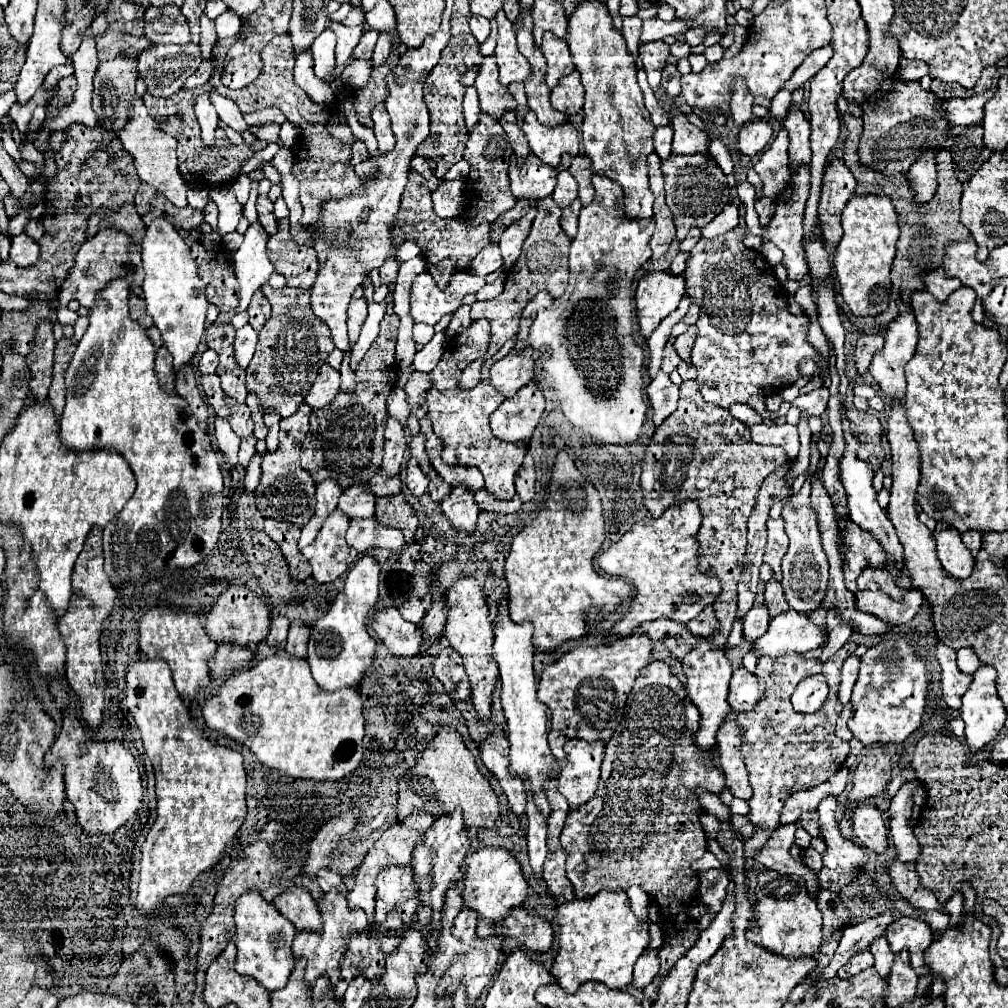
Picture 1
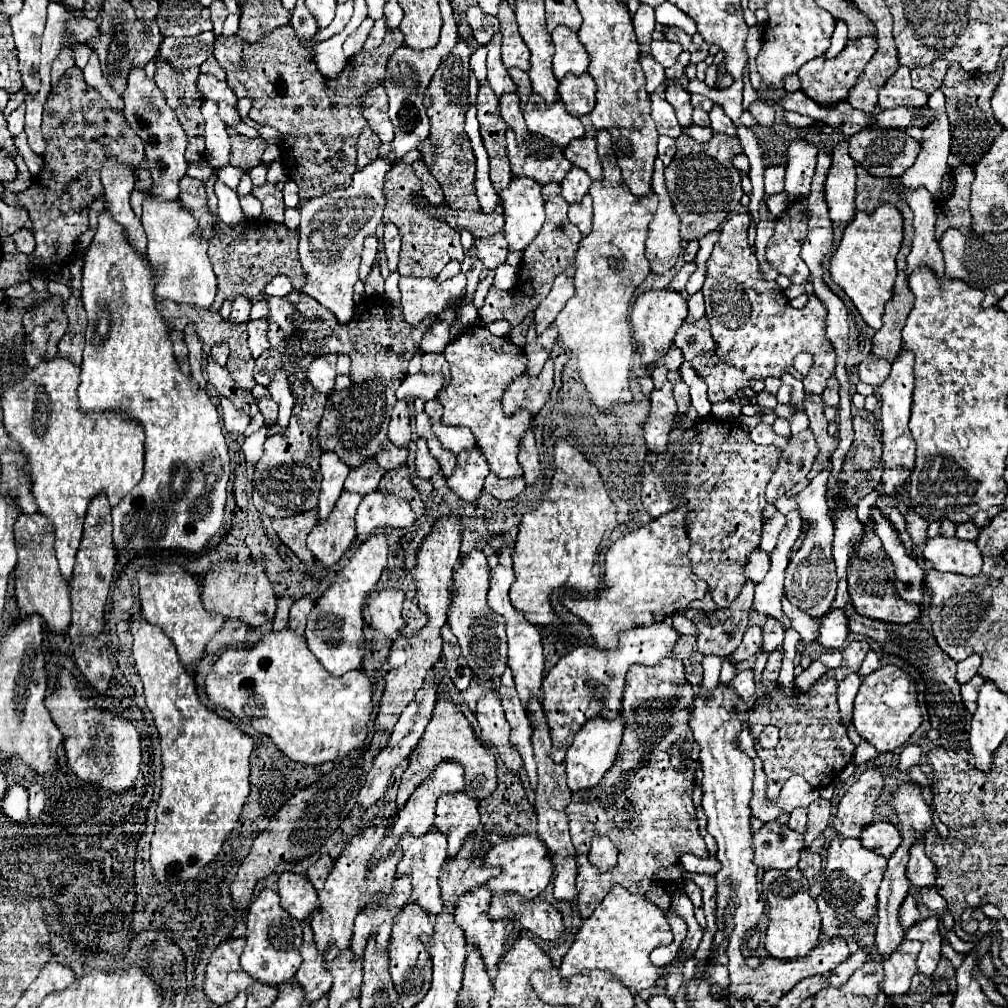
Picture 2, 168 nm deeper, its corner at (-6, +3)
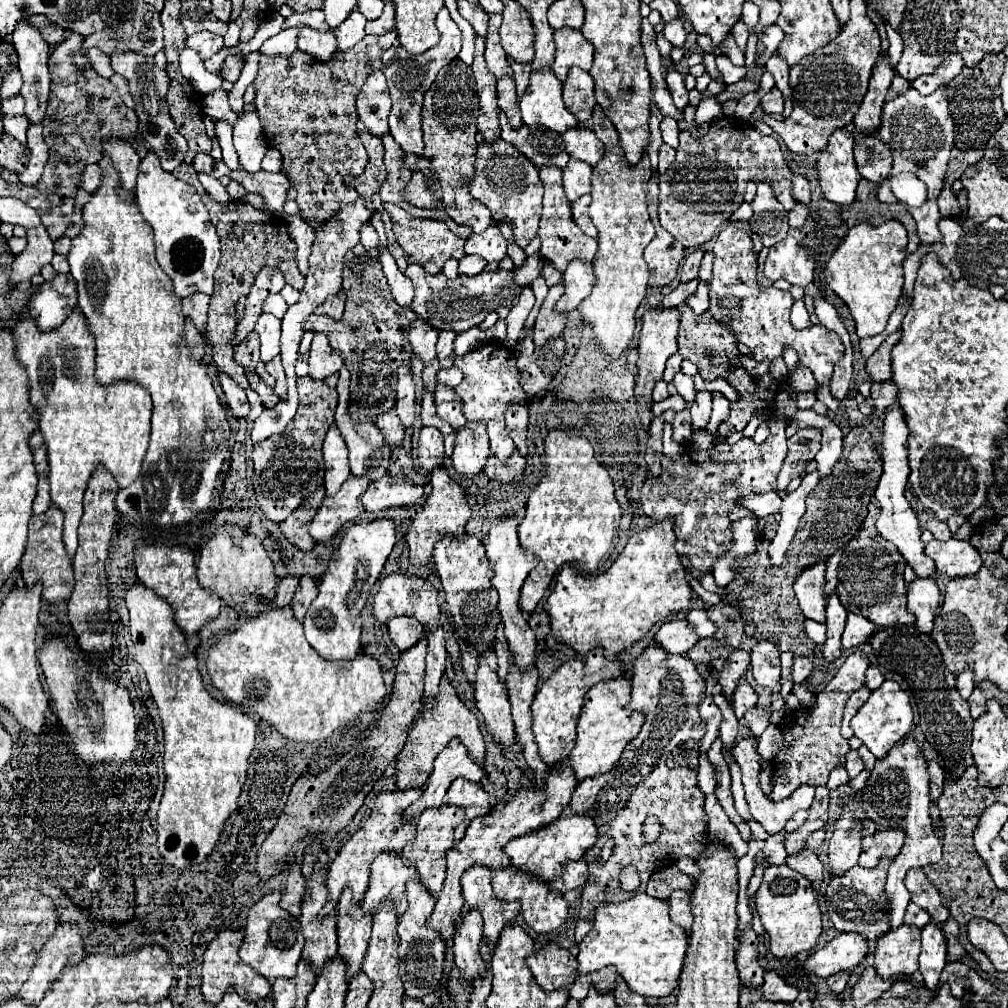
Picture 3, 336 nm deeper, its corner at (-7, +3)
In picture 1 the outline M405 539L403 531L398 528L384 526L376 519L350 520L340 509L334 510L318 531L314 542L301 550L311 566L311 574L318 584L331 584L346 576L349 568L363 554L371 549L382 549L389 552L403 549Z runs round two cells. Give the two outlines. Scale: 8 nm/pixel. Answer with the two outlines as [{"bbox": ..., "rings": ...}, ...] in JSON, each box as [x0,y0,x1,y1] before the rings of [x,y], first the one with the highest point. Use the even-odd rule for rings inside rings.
[{"bbox":[301,509,359,584],"rings":[[[340,509],[334,510],[314,542],[301,550],[311,566],[312,578],[318,584],[331,584],[341,579],[359,560],[359,552],[345,540],[350,522]]]},{"bbox":[345,519,405,556],"rings":[[[376,519],[352,520],[346,531],[345,540],[360,556],[370,553],[371,549],[395,552],[403,549],[405,545],[402,530],[384,526]]]}]

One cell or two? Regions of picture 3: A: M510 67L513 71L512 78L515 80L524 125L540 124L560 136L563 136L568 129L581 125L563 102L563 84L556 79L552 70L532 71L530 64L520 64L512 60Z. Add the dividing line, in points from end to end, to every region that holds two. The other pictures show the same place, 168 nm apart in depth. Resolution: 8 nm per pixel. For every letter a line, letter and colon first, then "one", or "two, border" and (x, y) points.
A: two, border (532, 71), (525, 90), (519, 99)

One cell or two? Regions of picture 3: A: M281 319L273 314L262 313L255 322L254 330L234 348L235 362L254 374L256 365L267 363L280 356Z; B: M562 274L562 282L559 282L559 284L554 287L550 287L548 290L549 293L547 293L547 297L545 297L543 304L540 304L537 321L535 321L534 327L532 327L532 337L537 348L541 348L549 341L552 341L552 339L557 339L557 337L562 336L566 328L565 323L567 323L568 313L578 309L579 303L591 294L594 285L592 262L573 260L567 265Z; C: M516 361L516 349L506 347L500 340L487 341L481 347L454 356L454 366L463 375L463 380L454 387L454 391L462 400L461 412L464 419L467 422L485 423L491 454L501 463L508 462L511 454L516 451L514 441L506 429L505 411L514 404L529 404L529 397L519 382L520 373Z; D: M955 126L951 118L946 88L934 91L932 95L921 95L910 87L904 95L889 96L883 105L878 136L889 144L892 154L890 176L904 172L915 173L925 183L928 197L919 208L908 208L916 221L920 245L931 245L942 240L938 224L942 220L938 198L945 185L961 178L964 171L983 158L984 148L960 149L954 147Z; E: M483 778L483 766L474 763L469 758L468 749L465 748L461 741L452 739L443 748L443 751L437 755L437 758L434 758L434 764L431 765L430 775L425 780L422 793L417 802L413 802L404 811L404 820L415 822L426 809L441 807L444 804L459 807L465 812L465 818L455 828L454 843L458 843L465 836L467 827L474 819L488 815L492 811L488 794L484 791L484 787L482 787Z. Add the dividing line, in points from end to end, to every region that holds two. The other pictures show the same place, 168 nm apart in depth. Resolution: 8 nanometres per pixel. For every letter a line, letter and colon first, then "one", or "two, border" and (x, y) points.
A: two, border (254, 329), (259, 340), (260, 361)
B: two, border (562, 282), (561, 294), (553, 308), (558, 313), (563, 313), (566, 316)
C: one
D: two, border (953, 146), (949, 153), (943, 179), (945, 184)
E: two, border (482, 782), (472, 782), (462, 777), (457, 778), (446, 790), (446, 803)

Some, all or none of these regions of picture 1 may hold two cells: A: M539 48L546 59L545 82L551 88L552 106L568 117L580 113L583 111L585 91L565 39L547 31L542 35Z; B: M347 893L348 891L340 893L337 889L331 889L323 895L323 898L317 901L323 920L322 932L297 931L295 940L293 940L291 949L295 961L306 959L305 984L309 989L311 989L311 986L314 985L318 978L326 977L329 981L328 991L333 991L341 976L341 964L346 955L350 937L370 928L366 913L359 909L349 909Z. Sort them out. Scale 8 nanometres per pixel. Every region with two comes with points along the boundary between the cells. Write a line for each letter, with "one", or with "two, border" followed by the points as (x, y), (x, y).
A: two, border (575, 69), (564, 75), (551, 88)
B: one

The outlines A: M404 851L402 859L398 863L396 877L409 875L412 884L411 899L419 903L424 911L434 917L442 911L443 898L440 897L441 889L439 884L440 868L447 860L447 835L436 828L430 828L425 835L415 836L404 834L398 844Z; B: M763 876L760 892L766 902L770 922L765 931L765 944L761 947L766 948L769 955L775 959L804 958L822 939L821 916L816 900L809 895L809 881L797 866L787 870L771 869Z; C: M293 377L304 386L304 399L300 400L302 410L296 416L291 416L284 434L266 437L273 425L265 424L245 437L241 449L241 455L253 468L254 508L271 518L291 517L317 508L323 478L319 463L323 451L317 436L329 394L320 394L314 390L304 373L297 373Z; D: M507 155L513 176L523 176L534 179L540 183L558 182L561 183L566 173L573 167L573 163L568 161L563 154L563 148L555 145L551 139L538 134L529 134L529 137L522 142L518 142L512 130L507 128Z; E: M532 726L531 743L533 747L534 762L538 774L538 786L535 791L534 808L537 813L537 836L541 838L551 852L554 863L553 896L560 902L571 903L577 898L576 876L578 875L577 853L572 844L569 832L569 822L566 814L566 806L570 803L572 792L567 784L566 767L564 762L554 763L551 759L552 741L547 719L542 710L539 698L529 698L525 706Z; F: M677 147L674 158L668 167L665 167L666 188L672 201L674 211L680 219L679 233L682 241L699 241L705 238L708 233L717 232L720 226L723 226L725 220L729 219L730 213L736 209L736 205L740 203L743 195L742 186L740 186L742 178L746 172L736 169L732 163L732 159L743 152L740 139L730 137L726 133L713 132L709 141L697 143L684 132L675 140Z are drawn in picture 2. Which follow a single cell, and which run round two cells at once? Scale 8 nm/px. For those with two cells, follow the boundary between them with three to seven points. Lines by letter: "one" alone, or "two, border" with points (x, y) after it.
A: one
B: one
C: two, border (267, 437), (262, 445), (262, 453), (252, 466)
D: one
E: one
F: one

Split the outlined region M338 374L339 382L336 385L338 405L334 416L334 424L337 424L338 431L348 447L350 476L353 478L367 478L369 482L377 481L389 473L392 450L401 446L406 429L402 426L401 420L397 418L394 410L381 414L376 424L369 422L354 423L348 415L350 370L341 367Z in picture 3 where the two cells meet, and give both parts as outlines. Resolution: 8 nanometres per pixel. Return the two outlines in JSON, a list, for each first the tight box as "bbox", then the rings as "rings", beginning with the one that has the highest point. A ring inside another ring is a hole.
[{"bbox":[334,367,392,482],"rings":[[[341,367],[338,374],[339,382],[336,385],[338,405],[334,416],[334,424],[337,424],[338,431],[348,447],[350,476],[353,478],[367,478],[369,482],[377,481],[389,473],[392,450],[376,424],[369,422],[357,424],[350,419],[348,415],[350,370]]]},{"bbox":[376,410,406,450],"rings":[[[394,410],[381,414],[376,421],[376,426],[378,430],[381,430],[381,434],[383,434],[391,450],[401,446],[406,429],[402,426],[401,420],[397,418]]]}]

